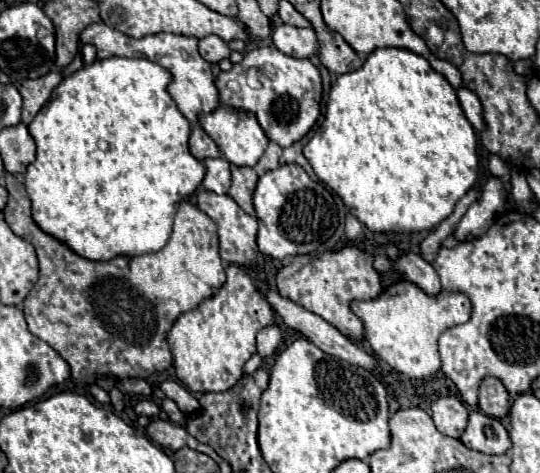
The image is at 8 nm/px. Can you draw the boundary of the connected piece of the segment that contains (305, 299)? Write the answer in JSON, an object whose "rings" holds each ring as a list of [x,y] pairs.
{"rings":[[[343,247],[341,251],[325,251],[323,255],[307,257],[299,255],[287,267],[277,273],[277,291],[301,305],[303,309],[323,317],[337,327],[349,339],[363,337],[363,325],[349,309],[353,299],[373,299],[383,291],[381,275],[373,269],[373,257],[355,247]]]}

